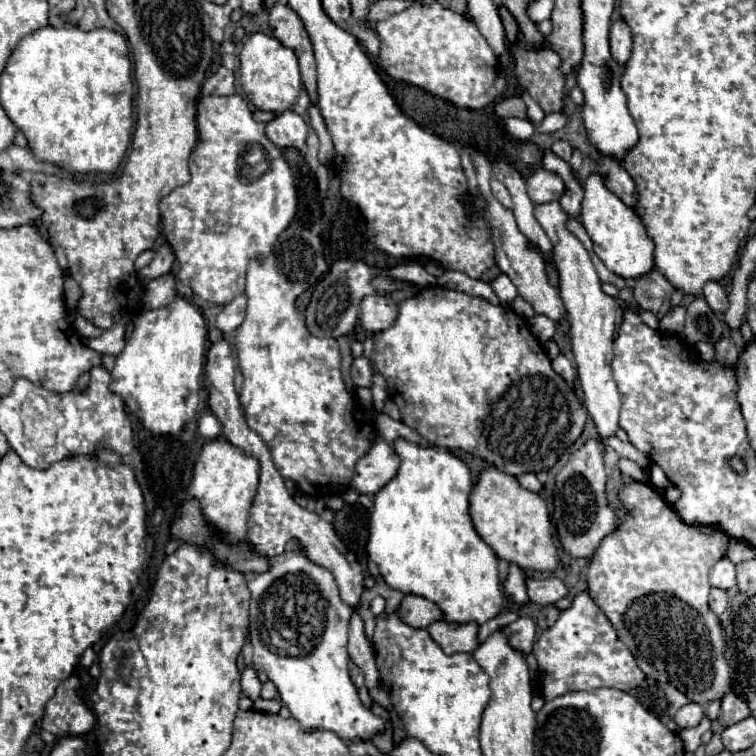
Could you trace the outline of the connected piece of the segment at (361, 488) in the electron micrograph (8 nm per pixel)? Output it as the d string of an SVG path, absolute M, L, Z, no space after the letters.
M377 437L369 453L357 461L351 487L361 495L375 495L395 477L397 469L399 457L393 453L393 447L383 437Z

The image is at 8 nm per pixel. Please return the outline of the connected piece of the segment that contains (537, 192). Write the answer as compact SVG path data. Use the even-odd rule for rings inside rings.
M537 169L529 179L527 179L527 195L533 201L533 205L557 201L565 191L565 183L559 175Z

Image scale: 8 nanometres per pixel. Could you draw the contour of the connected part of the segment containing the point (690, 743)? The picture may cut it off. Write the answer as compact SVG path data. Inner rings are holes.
M707 715L703 717L703 721L701 721L697 727L681 729L681 731L679 731L679 737L681 737L683 743L685 743L685 749L693 753L693 751L701 745L701 737L703 737L703 733L709 731L709 729L711 729L711 719L709 719Z

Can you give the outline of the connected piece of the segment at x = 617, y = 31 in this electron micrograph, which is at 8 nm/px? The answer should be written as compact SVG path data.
M615 21L611 25L611 31L609 31L609 45L611 45L611 53L613 53L613 59L619 63L619 65L625 65L631 57L631 45L633 45L633 39L631 39L631 29L625 21Z

